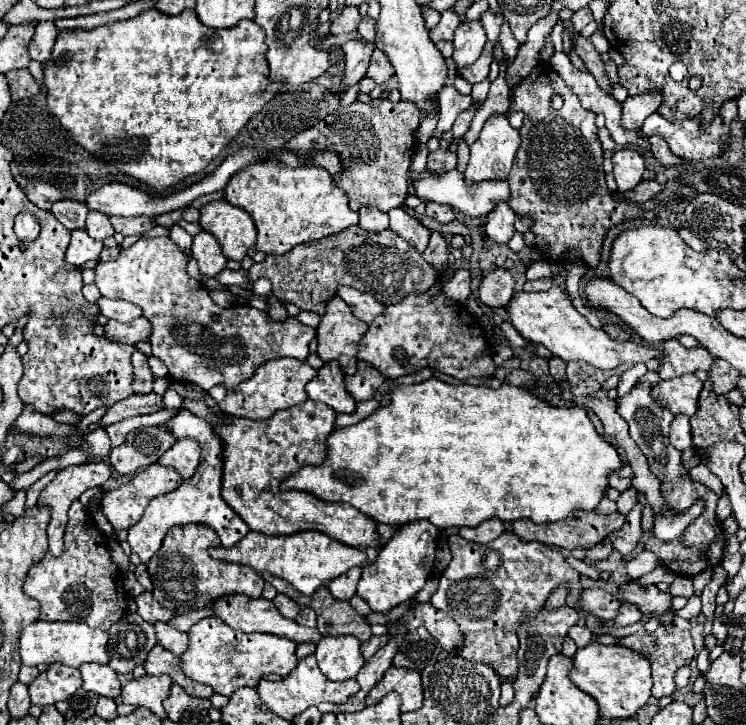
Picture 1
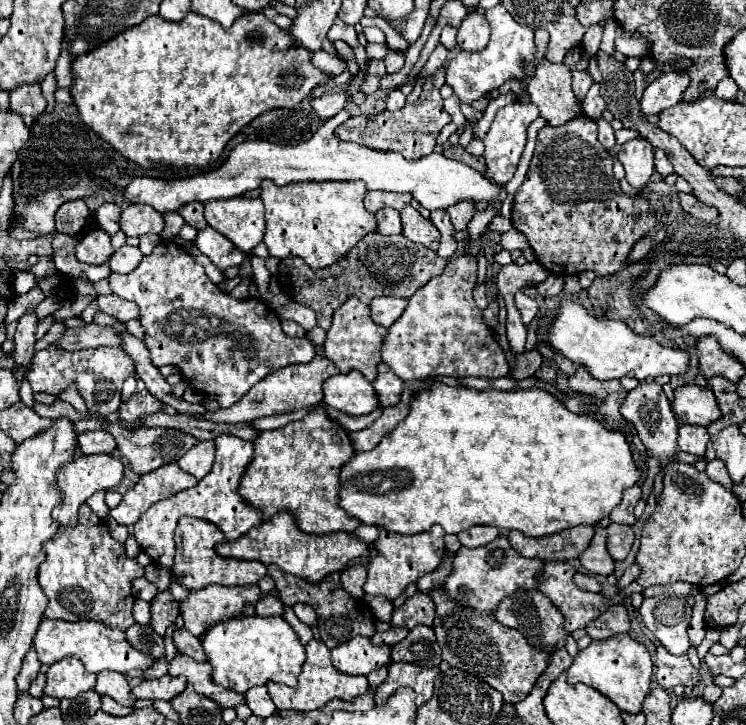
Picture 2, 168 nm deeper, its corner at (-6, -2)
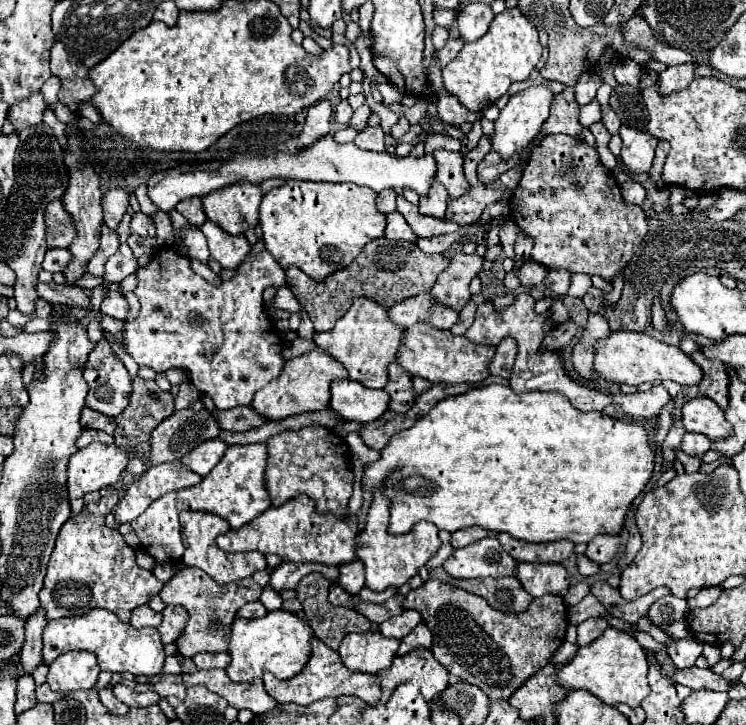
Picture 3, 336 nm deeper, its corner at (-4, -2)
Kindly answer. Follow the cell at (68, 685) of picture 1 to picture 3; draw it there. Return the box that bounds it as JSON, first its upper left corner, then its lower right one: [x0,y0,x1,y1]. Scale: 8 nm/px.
[48,653,100,691]

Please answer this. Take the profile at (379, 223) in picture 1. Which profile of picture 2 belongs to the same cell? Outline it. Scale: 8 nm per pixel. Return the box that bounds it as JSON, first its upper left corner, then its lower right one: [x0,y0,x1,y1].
[376,209,402,235]

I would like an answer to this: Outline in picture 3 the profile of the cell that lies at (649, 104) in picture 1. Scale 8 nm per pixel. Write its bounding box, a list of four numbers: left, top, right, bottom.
[660,63,698,95]

